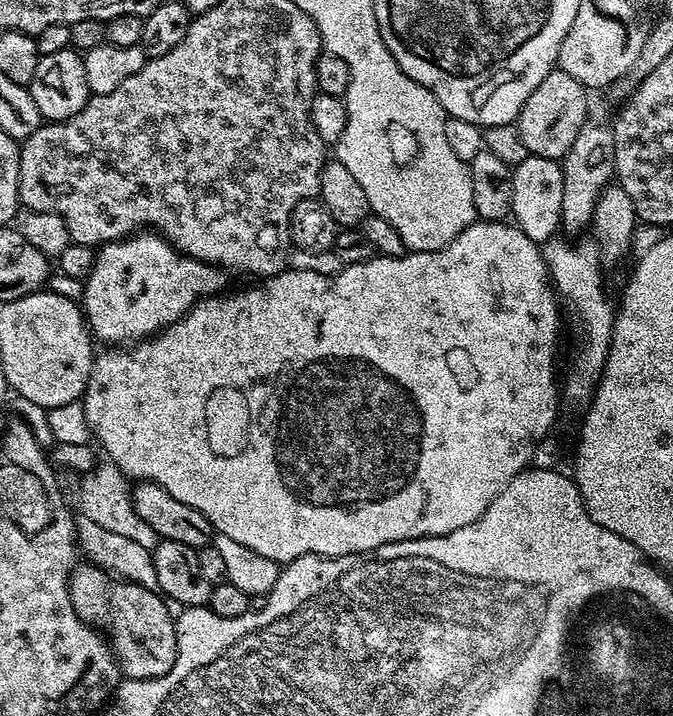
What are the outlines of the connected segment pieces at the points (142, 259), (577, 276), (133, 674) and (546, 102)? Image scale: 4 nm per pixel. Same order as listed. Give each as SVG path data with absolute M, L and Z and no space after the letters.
M141 230L123 240L105 244L95 253L90 274L83 281L82 311L91 335L97 341L105 340L108 346L128 346L147 340L175 320L181 320L205 296L223 293L229 287L228 279L230 276L225 269L183 256L155 231Z
M554 238L543 249L544 261L548 267L549 279L557 293L572 302L572 308L581 321L582 350L578 351L574 367L566 378L566 384L561 387L561 403L564 411L570 416L577 416L587 411L600 384L605 370L606 358L609 357L610 342L613 340L613 322L615 309L608 305L606 294L602 288L602 270L604 263L600 259L600 249L593 242L571 244L569 239Z
M91 562L82 564L73 567L68 577L70 602L85 624L106 633L121 673L130 680L153 680L167 674L176 661L176 622L173 613L168 613L165 597L113 578Z
M559 70L546 74L546 78L534 86L534 94L526 98L520 115L514 121L528 155L563 161L570 146L574 146L574 138L578 138L582 126L589 123L588 96L589 89L584 88L578 78L570 78L570 74Z

